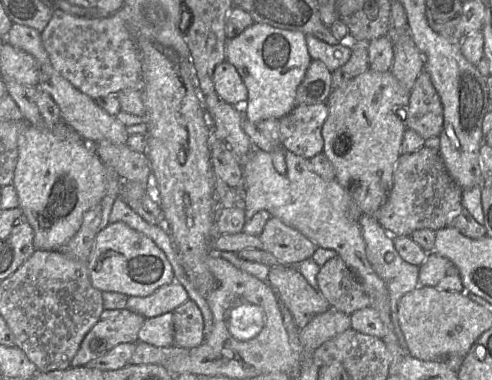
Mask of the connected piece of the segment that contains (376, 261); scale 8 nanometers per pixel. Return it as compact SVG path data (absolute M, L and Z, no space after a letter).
M362 215L359 224L365 241L366 257L372 269L385 282L388 289L393 330L403 352L407 352L407 344L398 322L397 306L403 295L419 286L420 266L410 264L401 258L394 246L393 236L385 231L375 216Z

